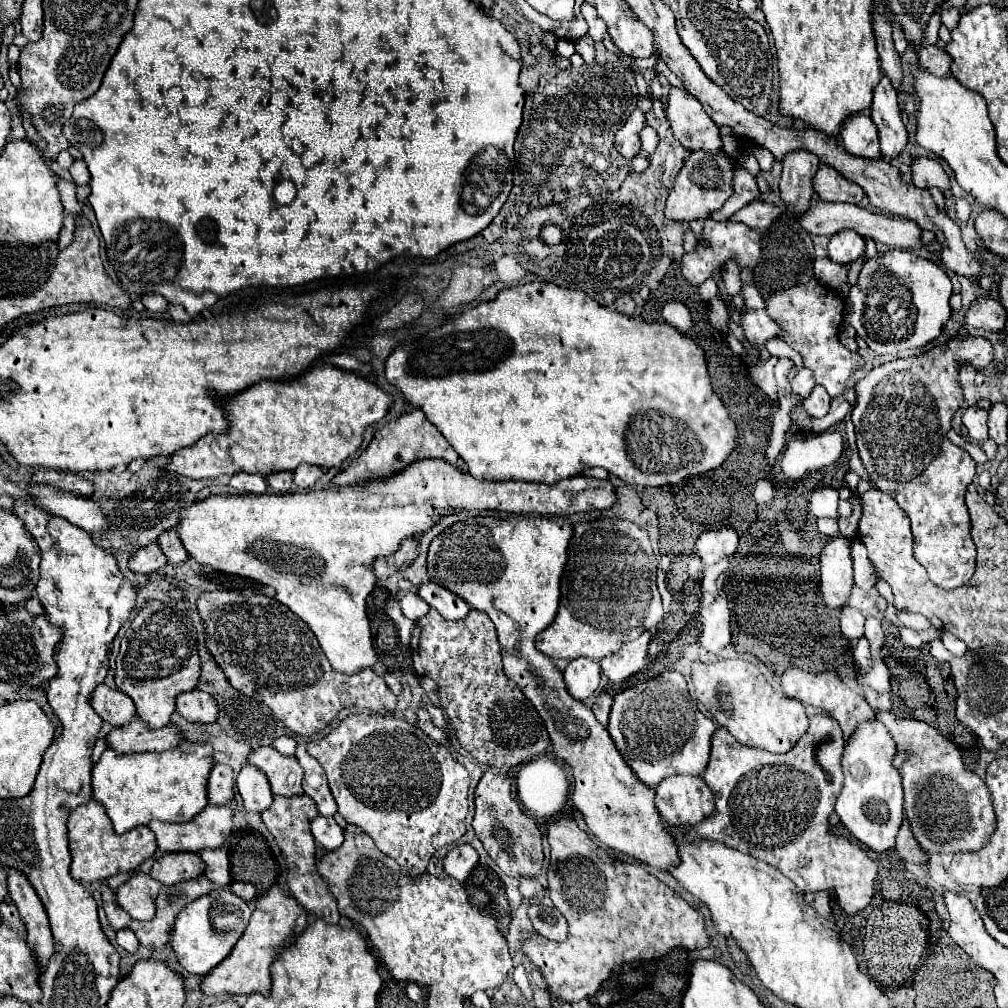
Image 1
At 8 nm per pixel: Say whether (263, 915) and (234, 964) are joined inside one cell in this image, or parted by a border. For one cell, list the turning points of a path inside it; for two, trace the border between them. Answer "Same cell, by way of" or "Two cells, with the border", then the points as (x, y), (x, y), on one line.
Same cell, by way of (255, 944)

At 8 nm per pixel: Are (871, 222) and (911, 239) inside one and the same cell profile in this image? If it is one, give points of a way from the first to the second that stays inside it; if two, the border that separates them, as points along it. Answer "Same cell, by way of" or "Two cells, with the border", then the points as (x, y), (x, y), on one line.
Same cell, by way of (896, 231)

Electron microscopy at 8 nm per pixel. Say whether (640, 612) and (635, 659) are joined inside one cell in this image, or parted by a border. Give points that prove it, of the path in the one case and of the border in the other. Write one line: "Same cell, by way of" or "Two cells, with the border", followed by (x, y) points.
Two cells, with the border (600, 664), (605, 657), (615, 655), (626, 644), (638, 639), (645, 631), (651, 634)

